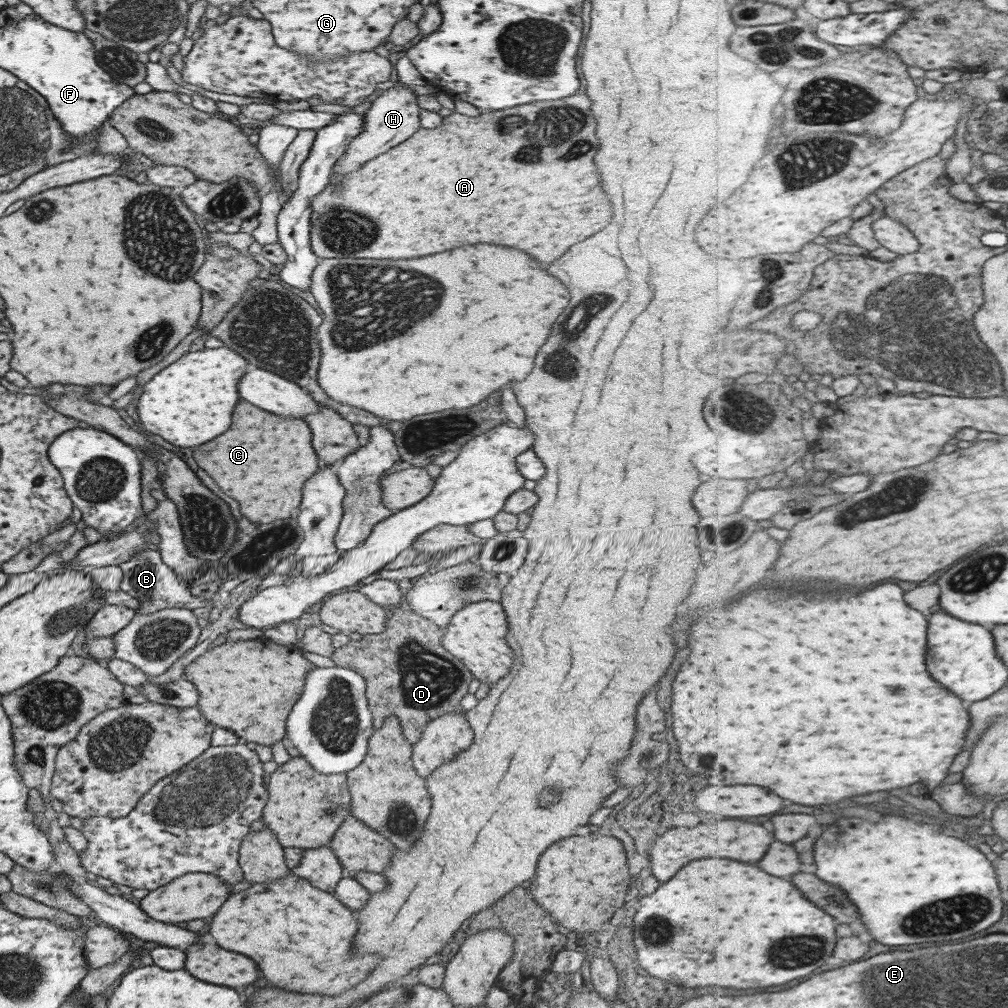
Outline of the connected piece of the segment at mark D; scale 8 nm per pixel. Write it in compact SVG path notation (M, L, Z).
M395 606L387 609L383 631L362 635L360 640L334 648L333 662L339 668L357 672L364 680L373 729L379 728L387 716L395 716L405 732L405 740L413 745L429 720L449 712L463 714L459 700L467 692L471 673L441 646L442 633L443 628L430 620Z

